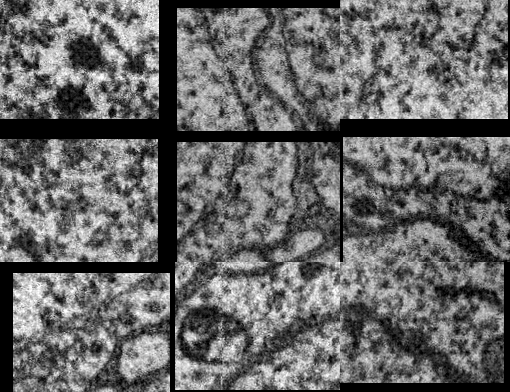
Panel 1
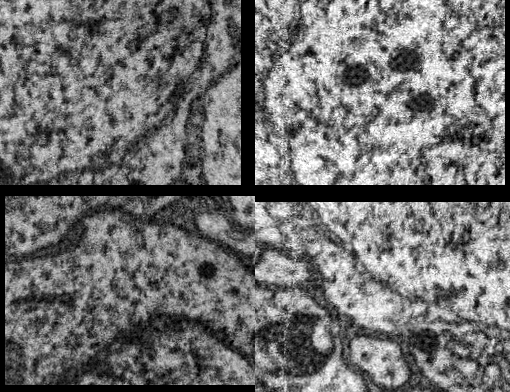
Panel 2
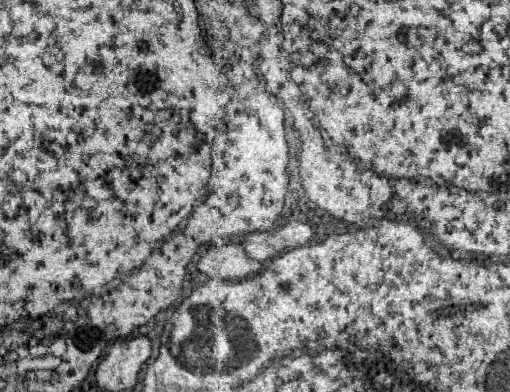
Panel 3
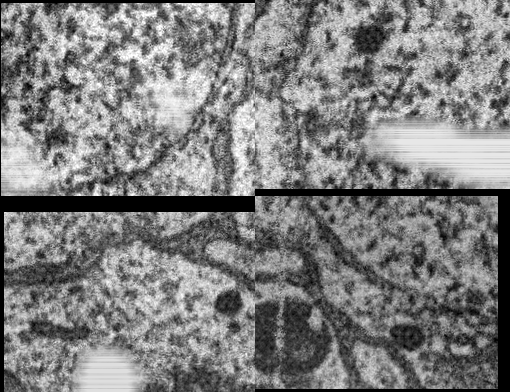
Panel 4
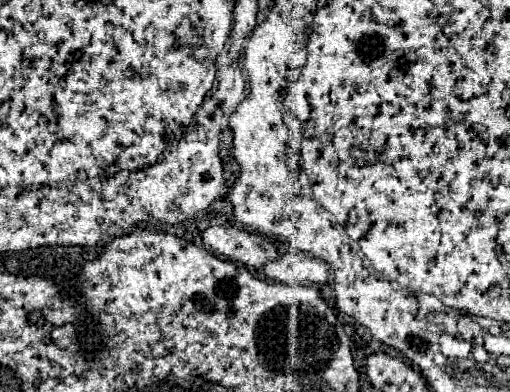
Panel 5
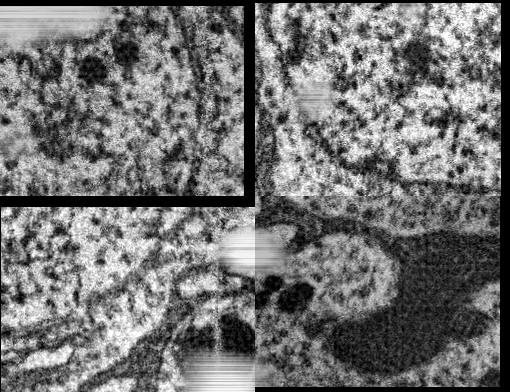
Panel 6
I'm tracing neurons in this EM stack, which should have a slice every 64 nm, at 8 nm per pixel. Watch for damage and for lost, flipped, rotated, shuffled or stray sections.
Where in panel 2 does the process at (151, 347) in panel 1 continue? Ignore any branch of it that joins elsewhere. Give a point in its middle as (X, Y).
(379, 355)

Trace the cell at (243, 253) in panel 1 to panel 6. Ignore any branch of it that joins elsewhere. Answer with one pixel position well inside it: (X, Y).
(214, 282)

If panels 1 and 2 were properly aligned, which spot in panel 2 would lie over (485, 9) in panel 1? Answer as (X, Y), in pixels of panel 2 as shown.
(8, 18)

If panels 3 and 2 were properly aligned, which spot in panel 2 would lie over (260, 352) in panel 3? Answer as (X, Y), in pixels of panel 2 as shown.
(247, 344)

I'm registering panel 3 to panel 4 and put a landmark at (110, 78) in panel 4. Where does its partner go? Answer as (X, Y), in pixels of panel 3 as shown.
(400, 75)

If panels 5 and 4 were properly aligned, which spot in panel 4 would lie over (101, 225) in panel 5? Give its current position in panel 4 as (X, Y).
(104, 241)

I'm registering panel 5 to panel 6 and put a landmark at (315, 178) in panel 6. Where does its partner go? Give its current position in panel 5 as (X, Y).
(184, 175)

